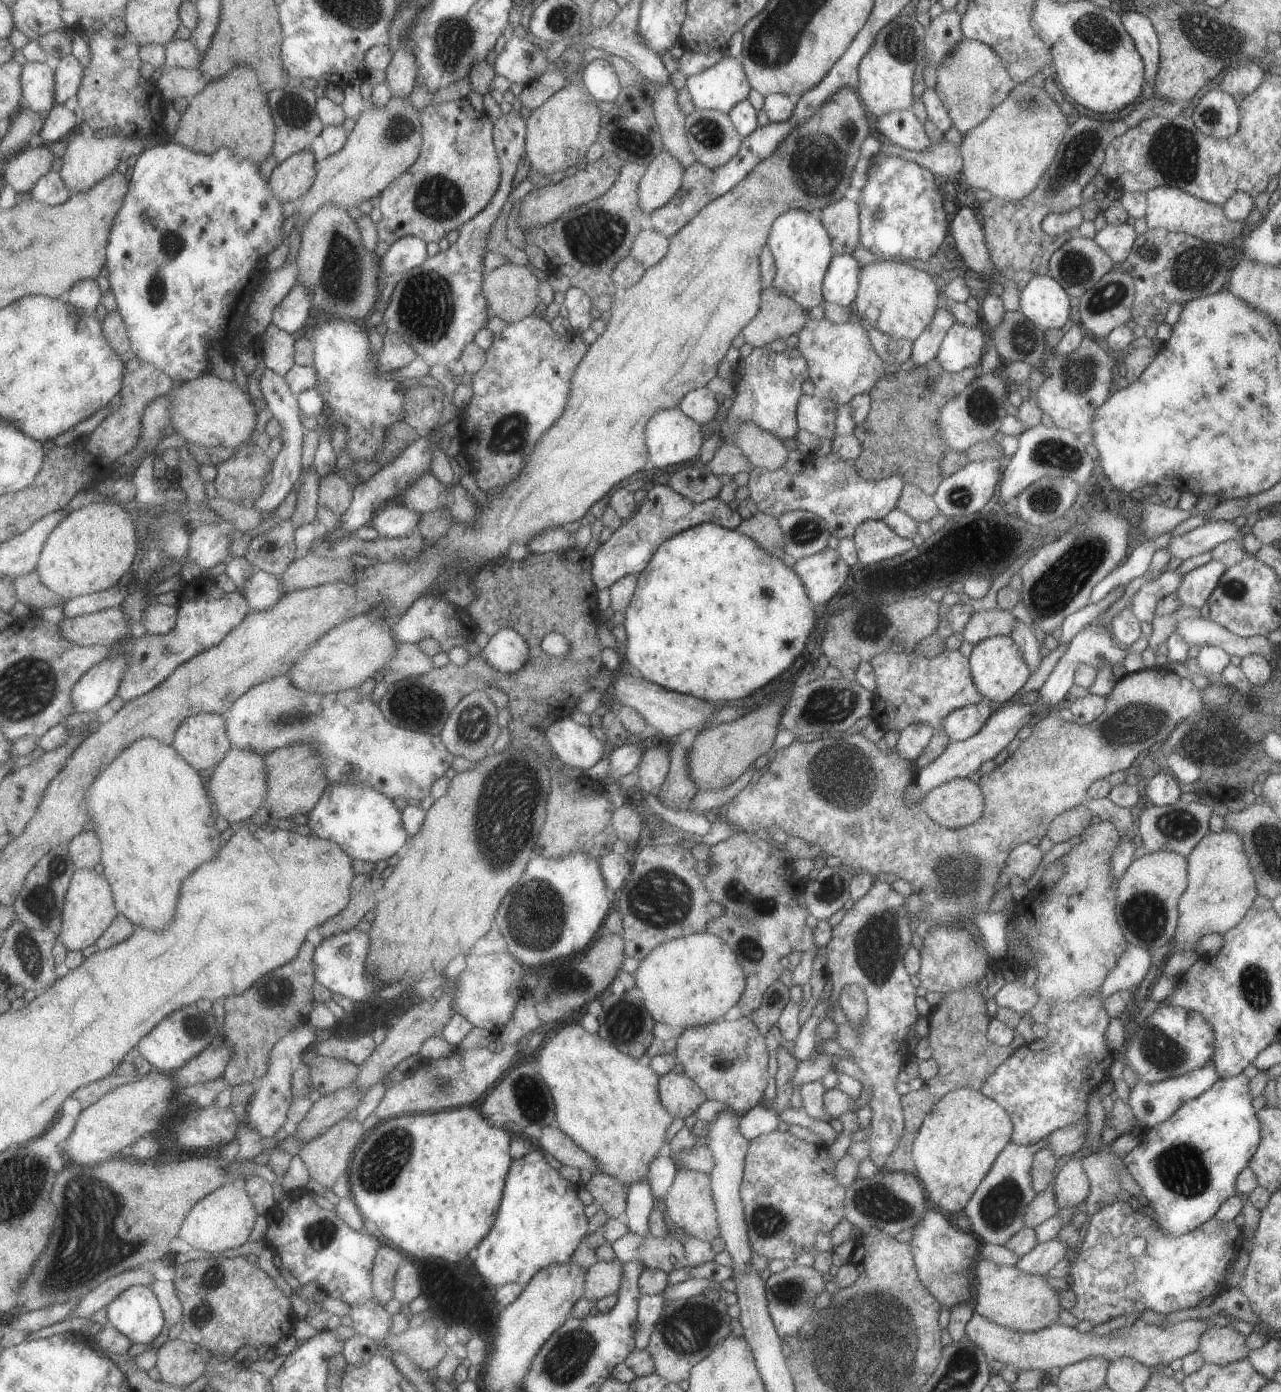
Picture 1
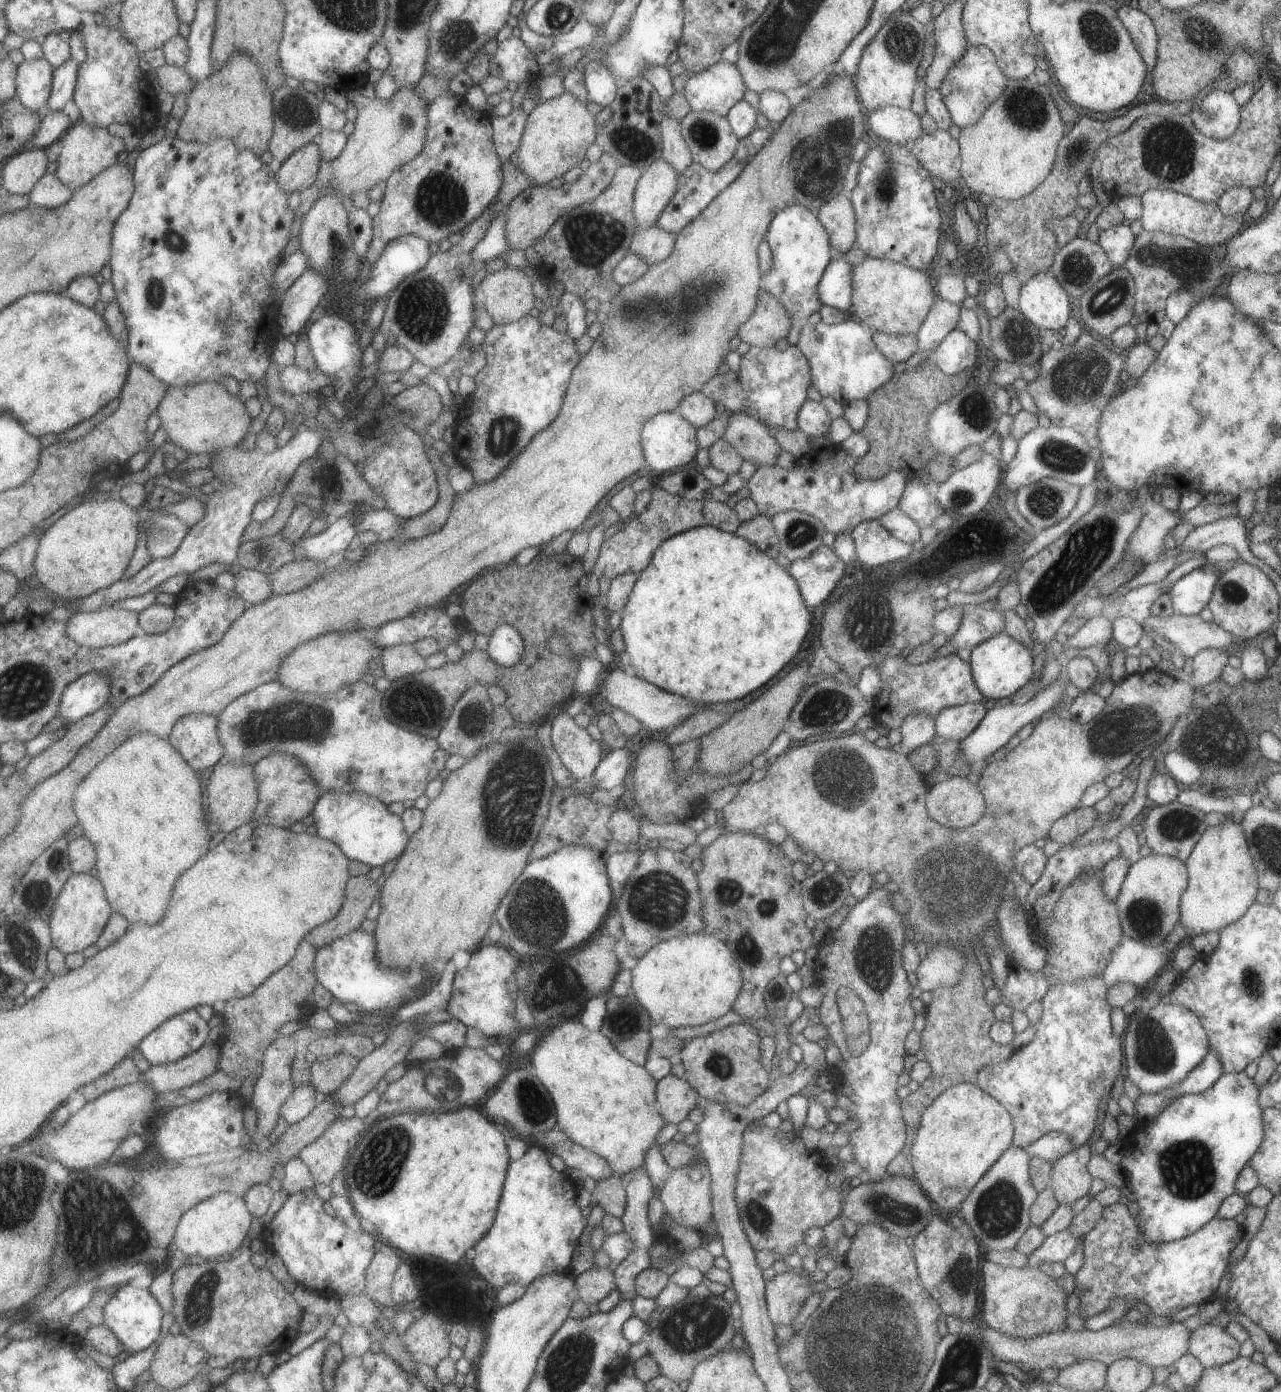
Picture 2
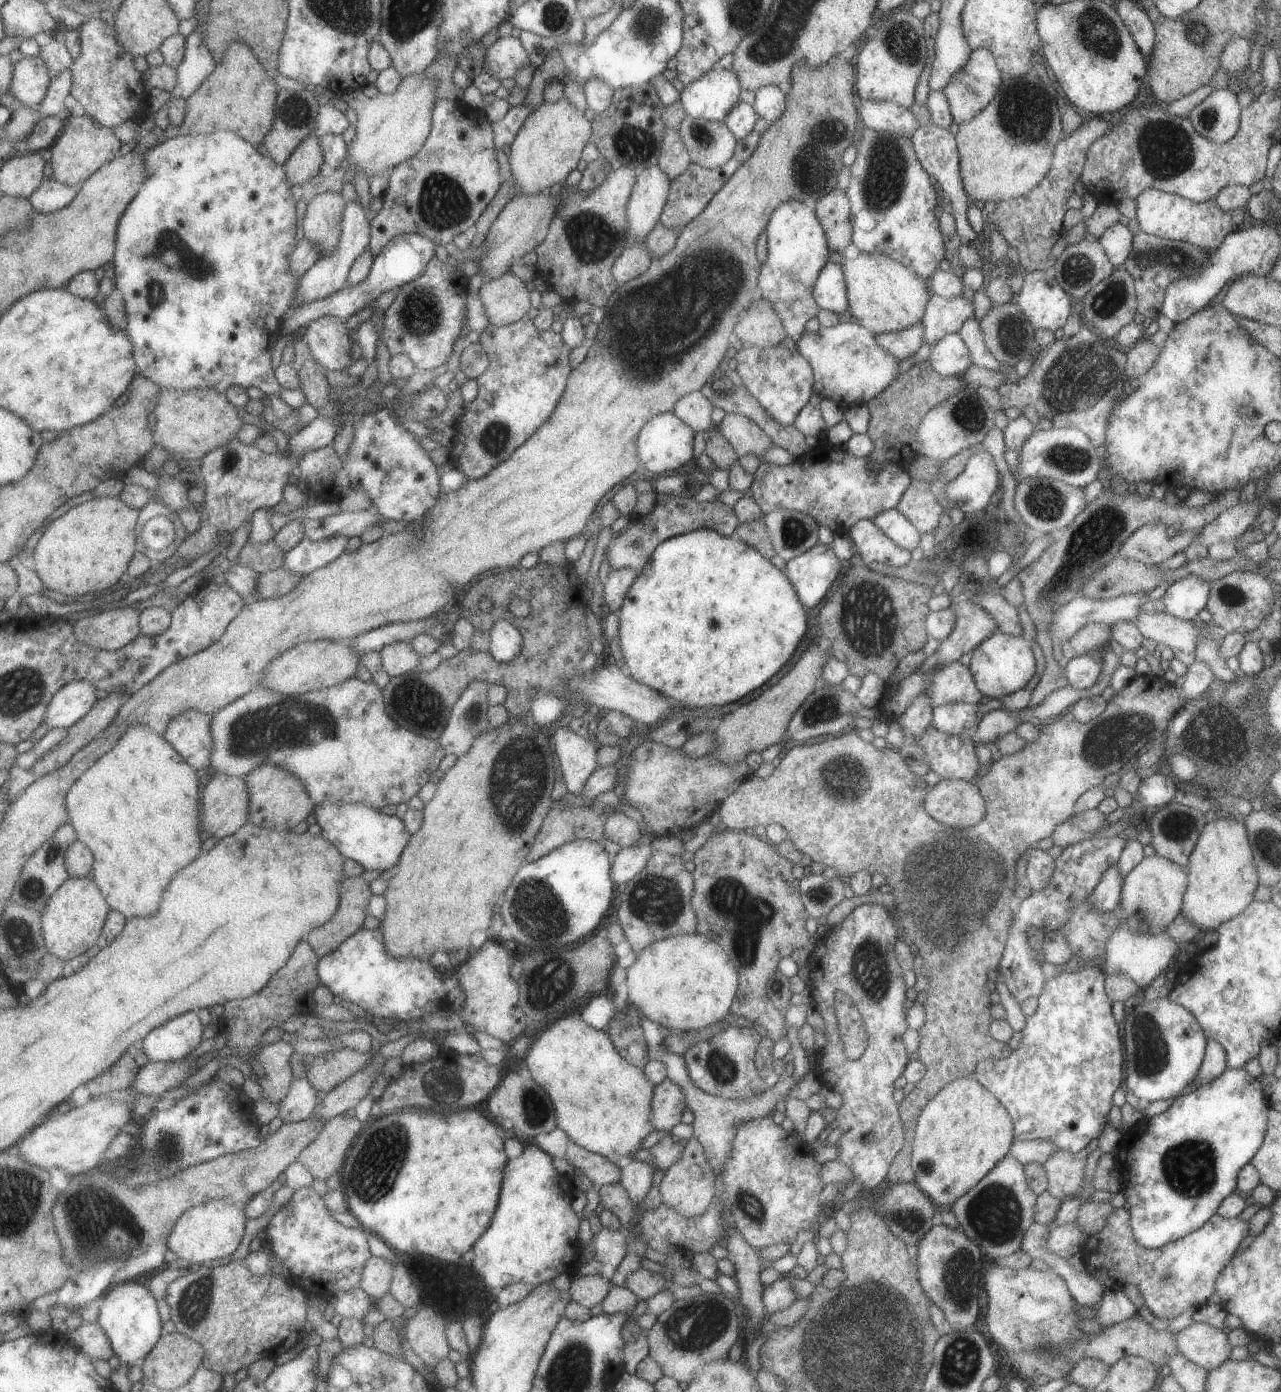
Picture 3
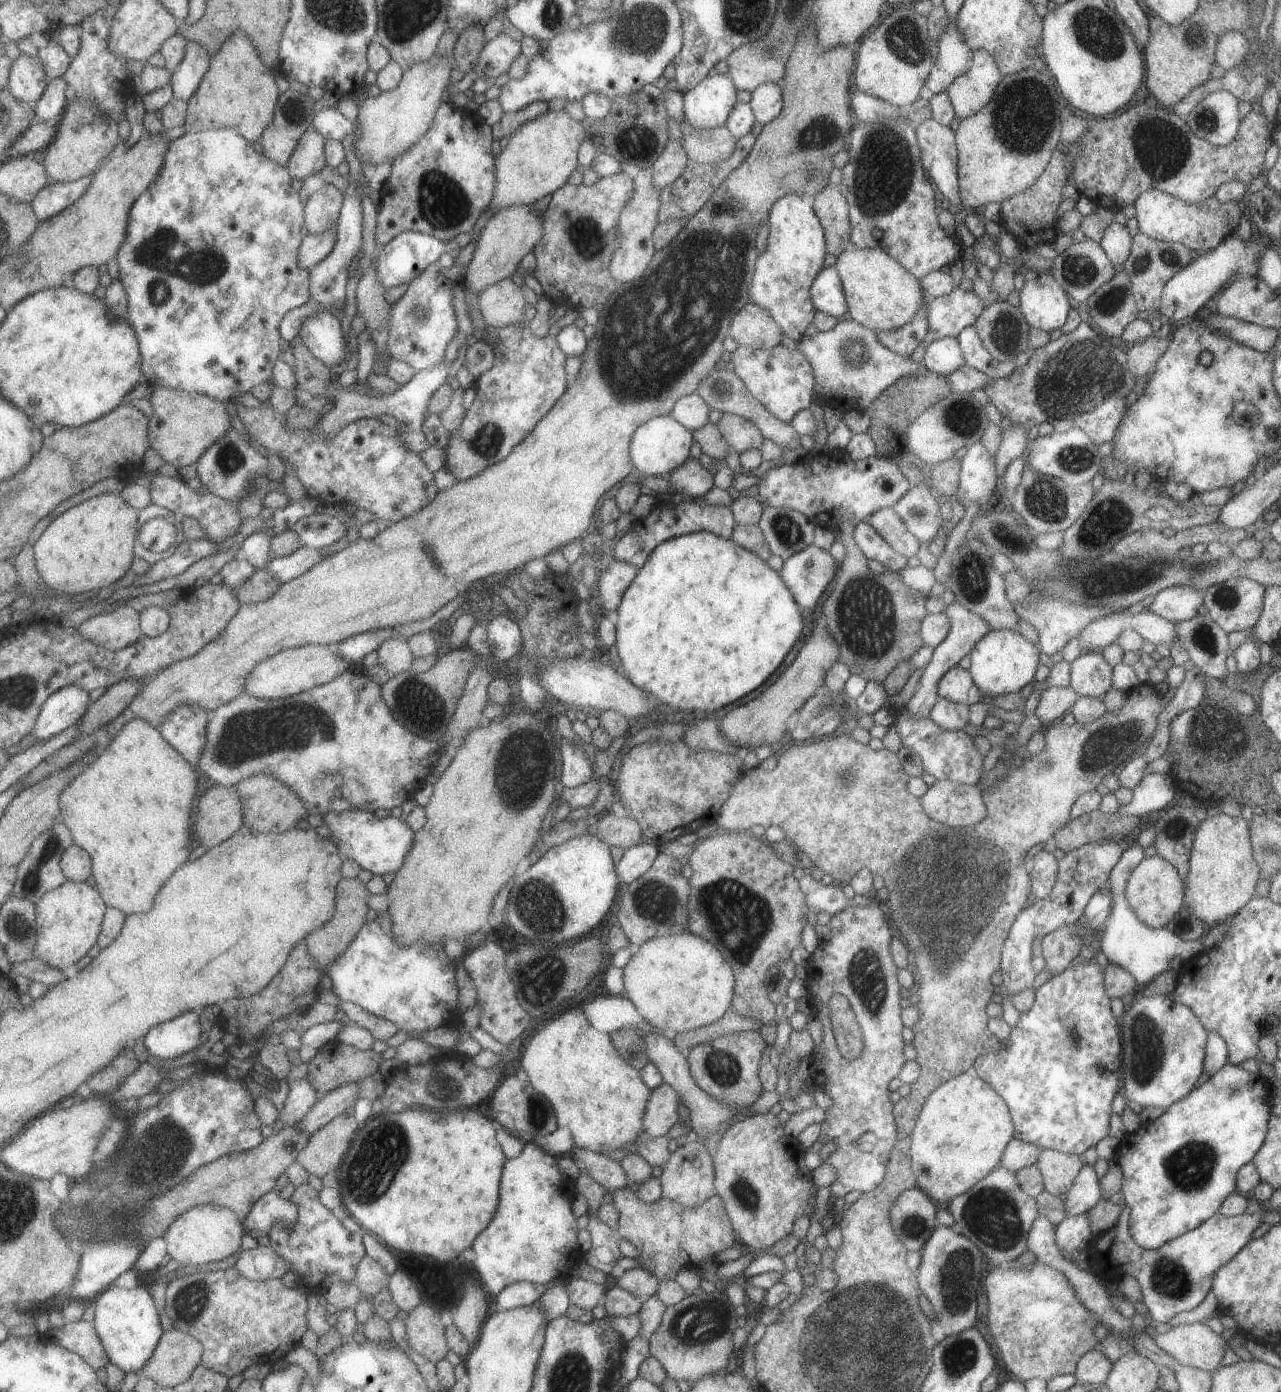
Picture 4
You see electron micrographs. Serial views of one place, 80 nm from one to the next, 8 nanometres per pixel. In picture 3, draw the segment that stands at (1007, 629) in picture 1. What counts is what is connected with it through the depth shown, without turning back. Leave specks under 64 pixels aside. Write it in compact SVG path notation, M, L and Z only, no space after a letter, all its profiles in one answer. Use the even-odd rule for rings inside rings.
M960 600L949 607L953 611L955 624L949 636L939 643L937 663L931 672L943 663L957 661L963 653L971 652L983 639L998 630L995 619L976 604Z

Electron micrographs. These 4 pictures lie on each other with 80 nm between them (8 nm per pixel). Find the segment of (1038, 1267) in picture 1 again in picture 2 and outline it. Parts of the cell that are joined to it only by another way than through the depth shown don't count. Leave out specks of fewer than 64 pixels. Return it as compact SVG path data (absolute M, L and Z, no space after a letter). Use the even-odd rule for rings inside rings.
M1067 1230L1059 1231L1045 1237L1037 1248L1034 1248L1027 1257L1026 1266L1037 1269L1041 1263L1061 1262L1065 1260L1074 1250L1076 1238Z

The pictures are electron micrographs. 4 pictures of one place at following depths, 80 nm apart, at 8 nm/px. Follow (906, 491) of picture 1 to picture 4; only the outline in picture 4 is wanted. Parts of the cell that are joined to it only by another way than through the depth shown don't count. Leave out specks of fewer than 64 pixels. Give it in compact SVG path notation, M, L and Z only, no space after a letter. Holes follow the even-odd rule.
M924 479L911 486L891 508L920 543L930 542L944 524L936 498Z

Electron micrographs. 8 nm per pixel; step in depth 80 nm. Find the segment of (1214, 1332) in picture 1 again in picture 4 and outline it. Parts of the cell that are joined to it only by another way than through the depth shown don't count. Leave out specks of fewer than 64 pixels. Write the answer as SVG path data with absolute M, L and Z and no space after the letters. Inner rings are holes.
M1201 1321L1171 1327L1168 1332L1151 1331L1155 1344L1181 1366L1212 1373L1224 1357L1226 1340Z

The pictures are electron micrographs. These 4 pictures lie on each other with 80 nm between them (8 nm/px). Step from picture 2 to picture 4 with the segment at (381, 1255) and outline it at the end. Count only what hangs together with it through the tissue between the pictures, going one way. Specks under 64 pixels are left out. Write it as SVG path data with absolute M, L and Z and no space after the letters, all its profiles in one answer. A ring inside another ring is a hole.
M363 1256L356 1266L352 1281L367 1299L375 1296L383 1287L387 1287L389 1274L370 1256Z

